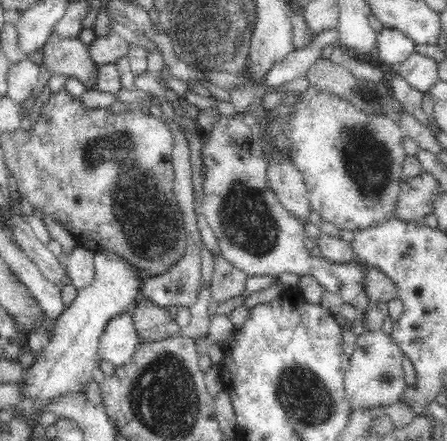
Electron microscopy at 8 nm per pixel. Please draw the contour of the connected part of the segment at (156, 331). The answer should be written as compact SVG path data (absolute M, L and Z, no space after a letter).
M146 296L136 300L136 305L129 314L140 341L162 340L169 334L176 335L179 332L179 328L173 323L173 318L166 309Z

